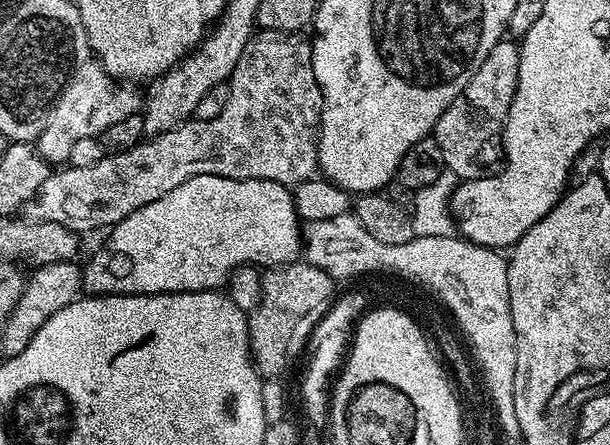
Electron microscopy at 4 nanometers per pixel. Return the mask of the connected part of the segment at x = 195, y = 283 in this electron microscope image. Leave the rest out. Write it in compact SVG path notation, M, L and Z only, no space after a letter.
M195 176L170 190L162 198L134 210L120 224L111 229L108 241L93 254L82 268L82 288L85 293L93 296L151 296L154 292L202 292L220 290L229 283L230 274L244 265L253 265L260 270L276 270L281 266L295 264L302 256L302 228L298 219L296 202L293 193L282 190L281 185L271 180L231 180L221 176Z

